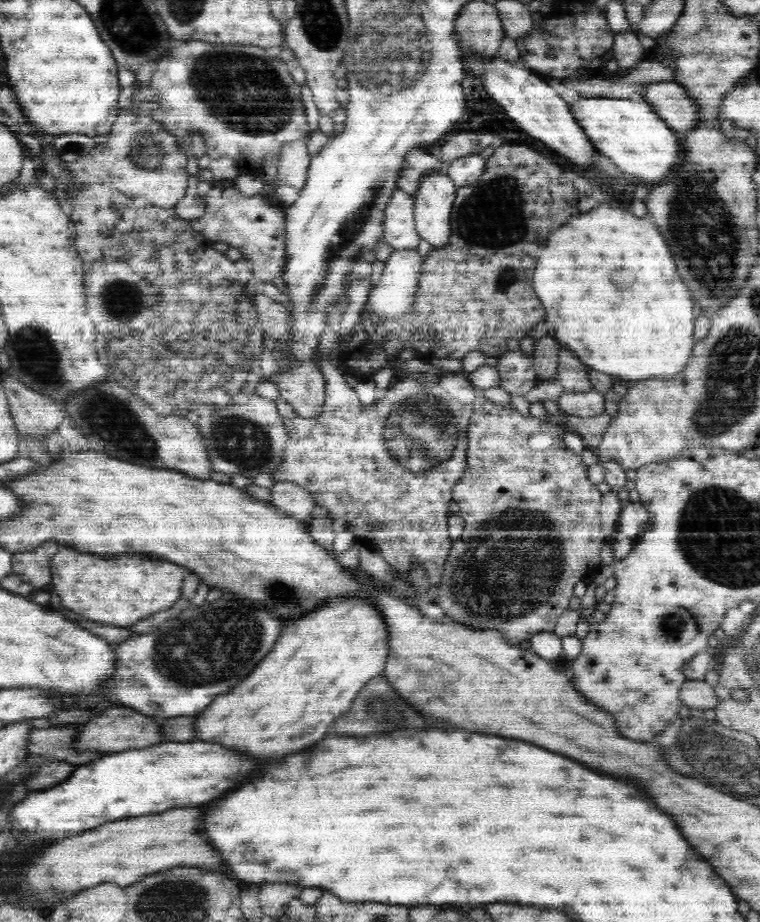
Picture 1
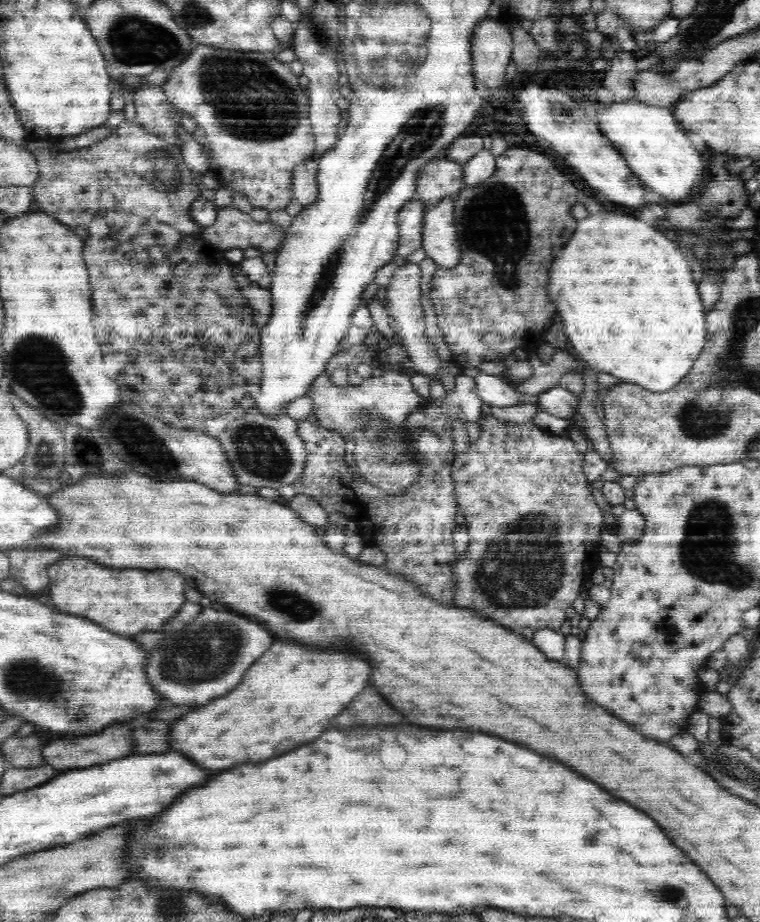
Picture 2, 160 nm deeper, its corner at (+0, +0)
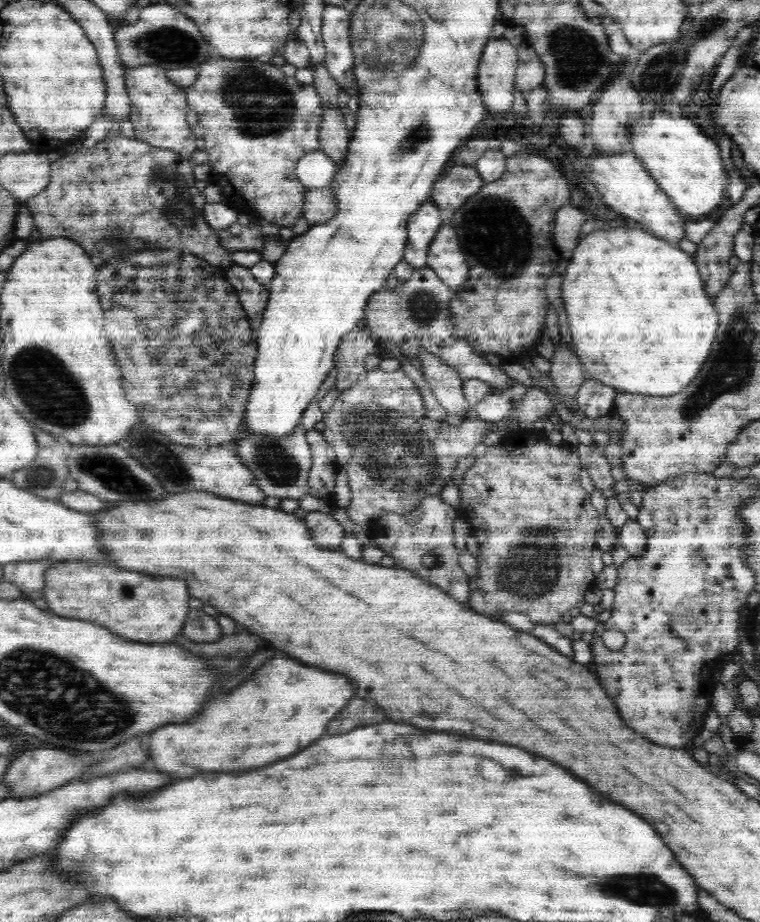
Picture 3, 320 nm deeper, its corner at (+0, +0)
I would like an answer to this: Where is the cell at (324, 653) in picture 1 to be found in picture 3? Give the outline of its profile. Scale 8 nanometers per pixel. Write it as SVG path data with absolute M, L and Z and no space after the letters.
M276 656L232 694L212 700L204 708L204 712L192 722L184 726L168 724L152 732L148 758L154 762L154 768L160 768L160 772L172 772L172 776L176 778L190 778L208 770L246 772L252 768L260 768L264 764L272 764L276 760L292 756L300 752L300 748L306 748L308 744L318 740L326 732L328 722L338 715L352 698L354 690L354 684L340 674L302 666L296 664L296 660Z

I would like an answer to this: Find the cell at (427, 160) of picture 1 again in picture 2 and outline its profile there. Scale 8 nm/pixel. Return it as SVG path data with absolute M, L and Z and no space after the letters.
M444 156L433 159L416 176L416 200L425 208L444 200L446 196L460 194L467 186L463 166Z

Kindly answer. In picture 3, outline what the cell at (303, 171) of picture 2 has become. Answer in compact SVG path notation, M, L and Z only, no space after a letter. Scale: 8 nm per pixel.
M332 187L308 188L302 212L311 226L330 222L336 216L336 195Z

